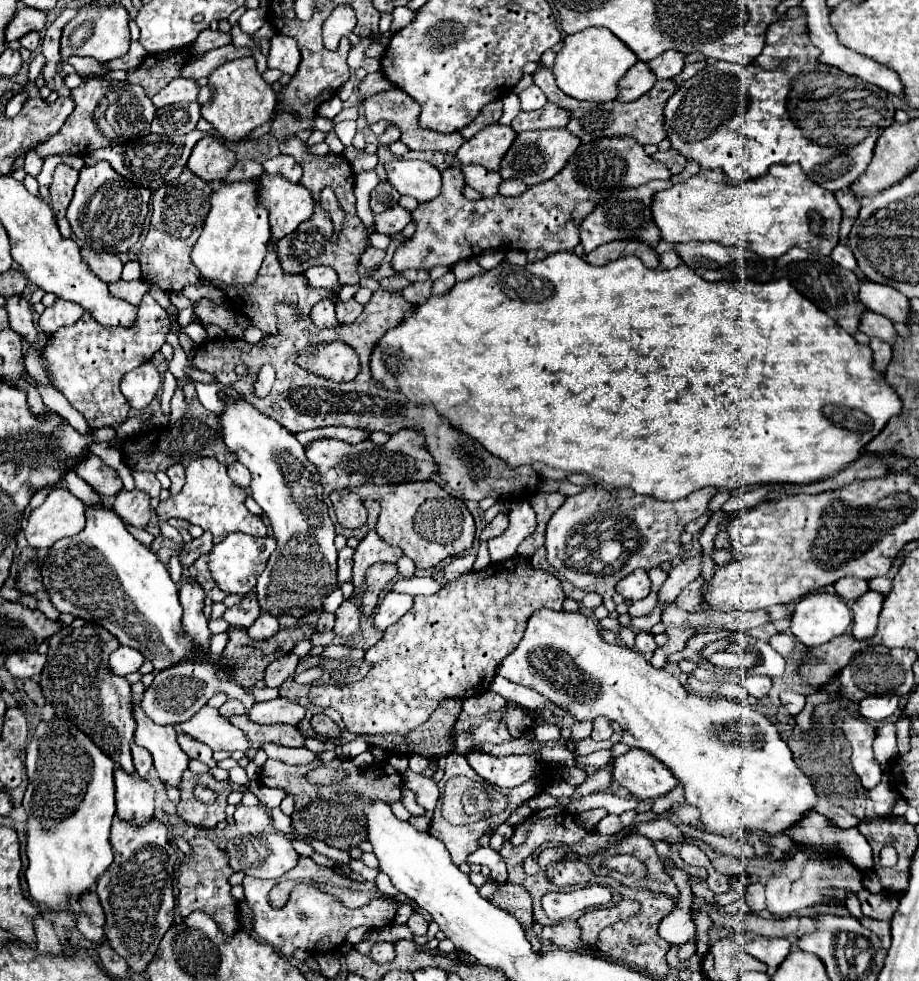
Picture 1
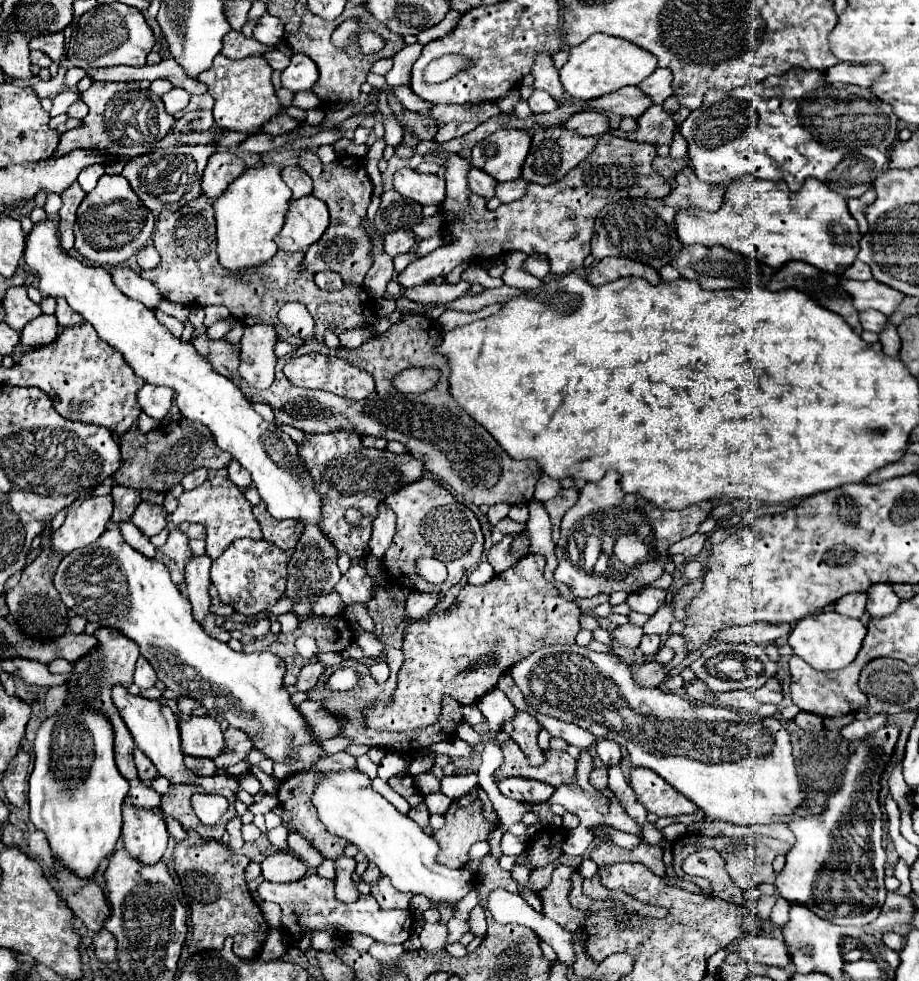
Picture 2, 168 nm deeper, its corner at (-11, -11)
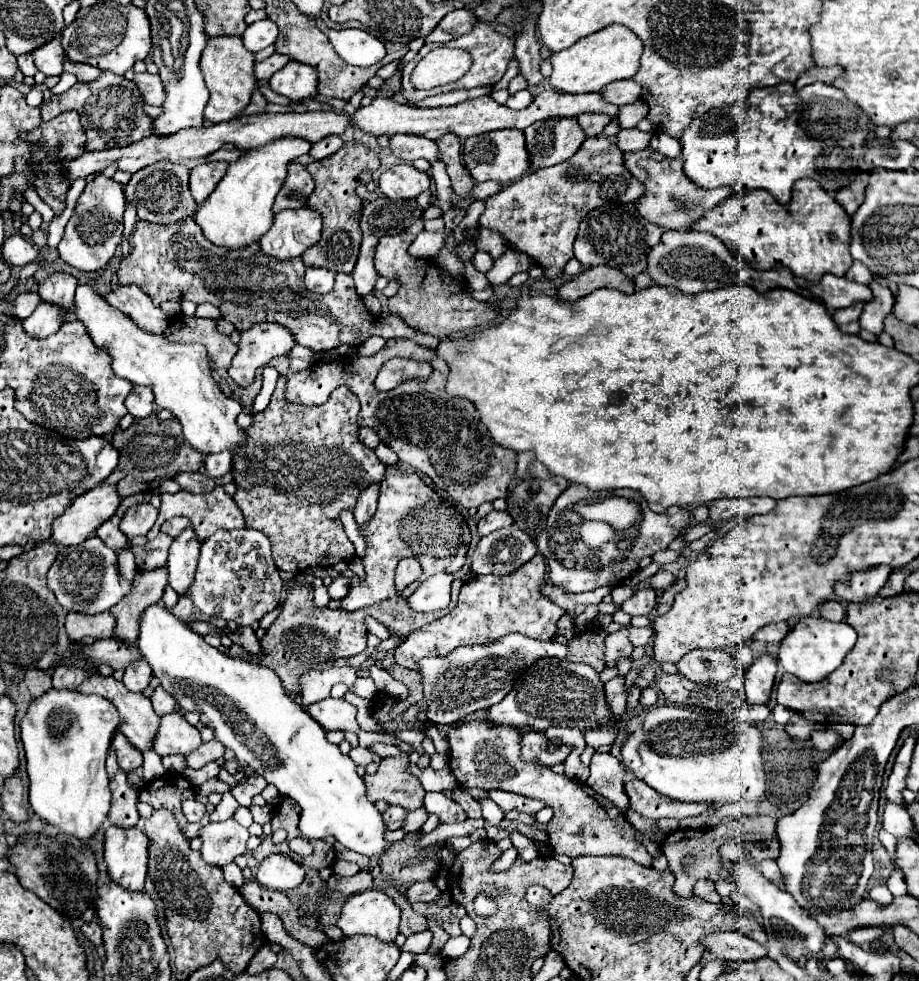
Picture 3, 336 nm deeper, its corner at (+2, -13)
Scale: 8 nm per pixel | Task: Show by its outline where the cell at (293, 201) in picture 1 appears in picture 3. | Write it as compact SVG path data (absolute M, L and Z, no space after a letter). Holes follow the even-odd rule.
M310 208L282 210L274 216L272 228L260 238L262 252L274 258L296 258L320 240L322 216Z

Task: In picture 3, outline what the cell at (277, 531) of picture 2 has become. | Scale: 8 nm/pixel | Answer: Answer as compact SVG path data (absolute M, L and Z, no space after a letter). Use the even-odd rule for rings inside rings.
M280 374L268 408L254 416L254 424L248 430L248 442L232 460L232 474L238 488L234 502L244 514L246 528L264 532L272 542L276 566L296 574L312 566L334 566L336 562L350 562L350 558L354 558L354 544L344 534L340 512L354 510L362 488L382 482L388 466L378 460L374 450L358 442L356 414L360 402L354 392L340 386L322 406L302 406L286 400L284 388L286 376Z

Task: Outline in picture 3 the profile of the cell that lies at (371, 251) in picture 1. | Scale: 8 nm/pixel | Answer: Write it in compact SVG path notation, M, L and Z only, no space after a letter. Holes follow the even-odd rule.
M364 236L362 238L358 262L356 262L356 268L352 272L352 278L354 278L354 284L356 284L356 292L362 298L368 296L374 290L374 284L378 280L378 272L376 272L374 262L372 262L372 254L374 254L376 242L378 242L376 236Z

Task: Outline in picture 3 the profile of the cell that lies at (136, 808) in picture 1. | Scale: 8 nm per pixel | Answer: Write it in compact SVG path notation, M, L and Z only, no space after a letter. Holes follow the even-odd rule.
M106 828L104 858L108 874L126 890L142 890L148 872L150 840L140 828Z

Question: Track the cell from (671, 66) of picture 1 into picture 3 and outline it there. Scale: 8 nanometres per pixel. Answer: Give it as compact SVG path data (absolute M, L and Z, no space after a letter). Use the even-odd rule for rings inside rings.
M620 80L620 82L612 82L612 86L604 88L602 94L608 98L608 102L612 104L632 104L636 100L642 98L642 86L634 80Z

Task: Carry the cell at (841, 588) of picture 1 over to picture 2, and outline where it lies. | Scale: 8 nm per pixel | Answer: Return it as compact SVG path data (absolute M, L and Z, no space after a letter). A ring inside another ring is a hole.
M855 592L855 594L843 596L835 604L835 610L843 616L849 616L849 618L861 618L865 614L865 604L867 604L865 592Z

